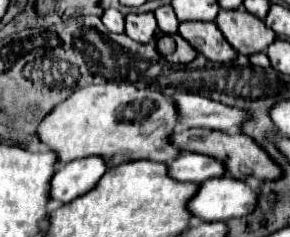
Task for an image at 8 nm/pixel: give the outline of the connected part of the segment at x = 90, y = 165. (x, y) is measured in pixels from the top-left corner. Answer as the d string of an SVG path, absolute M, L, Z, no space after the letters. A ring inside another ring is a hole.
M98 156L68 162L60 166L58 172L54 174L50 182L50 196L66 204L92 190L102 178L102 174L106 174L106 170L108 170L106 158Z

